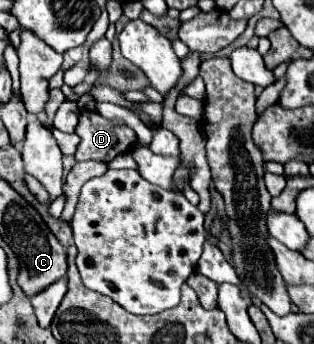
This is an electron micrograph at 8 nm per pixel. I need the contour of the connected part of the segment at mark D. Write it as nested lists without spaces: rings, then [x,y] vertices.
[[[81,111],[75,133],[81,137],[75,161],[103,161],[109,163],[117,155],[127,153],[137,135],[123,119],[105,119],[97,111]]]

